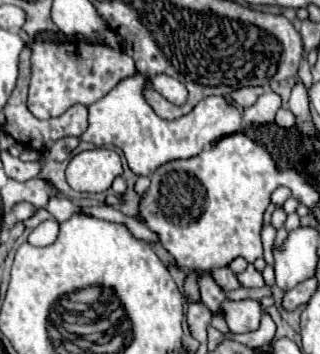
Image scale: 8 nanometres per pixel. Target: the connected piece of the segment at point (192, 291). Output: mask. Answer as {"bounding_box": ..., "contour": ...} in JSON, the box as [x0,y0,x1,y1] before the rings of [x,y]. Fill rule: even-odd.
{"bounding_box":[184,272,200,304],"contour":[[[188,272],[186,280],[184,280],[184,296],[188,300],[188,304],[192,302],[200,302],[200,286],[198,286],[198,272]]]}

